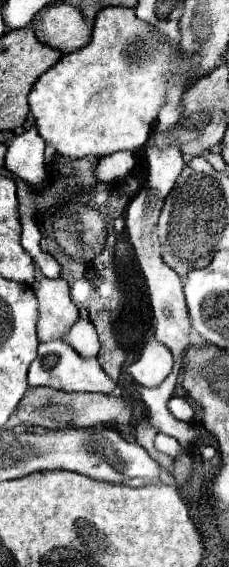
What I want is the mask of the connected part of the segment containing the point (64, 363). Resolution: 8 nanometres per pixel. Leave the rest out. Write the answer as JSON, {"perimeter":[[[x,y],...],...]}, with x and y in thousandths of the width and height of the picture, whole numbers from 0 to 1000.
{"perimeter":[[[210,601],[166,608],[166,630],[122,651],[131,683],[227,683],[262,690],[419,690],[480,697],[507,686],[507,675],[445,654],[419,633],[367,633],[288,601]]]}

